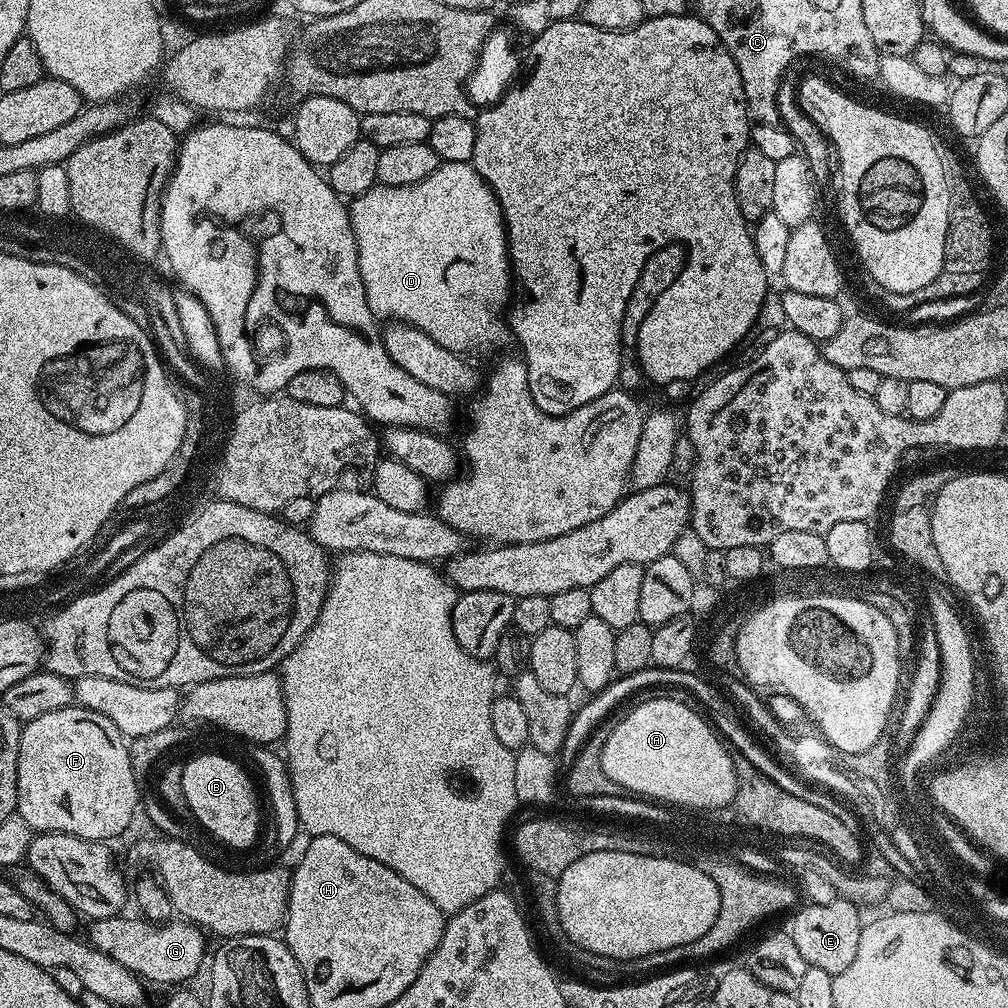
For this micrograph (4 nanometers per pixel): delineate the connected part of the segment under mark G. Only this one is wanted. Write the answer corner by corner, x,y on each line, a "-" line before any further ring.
121,914
91,921
87,925
89,927
88,933
86,933
88,943
94,945
98,950
102,950
102,954
114,958
114,962
126,966
126,970
130,970
135,976
140,977
141,981
147,982
149,985
152,983
180,986
183,985
180,984
183,980
190,979
199,970
200,963
204,960
204,939
206,939
206,936
195,924
190,924
183,918
173,918
159,925
143,918
127,920
126,917
127,915

